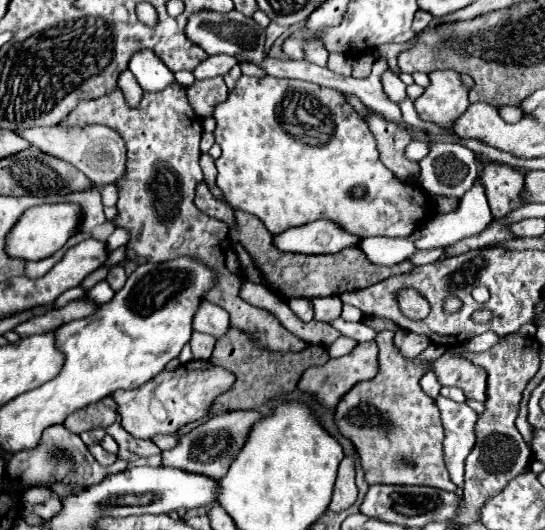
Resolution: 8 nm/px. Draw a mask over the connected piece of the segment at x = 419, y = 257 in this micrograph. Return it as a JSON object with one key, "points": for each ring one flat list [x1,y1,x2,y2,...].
{"points":[[430,248,430,250,420,250,420,252,414,252,410,256,410,262,414,266,424,266,424,264,432,264,436,260,440,260,442,256,446,254,446,248]]}

